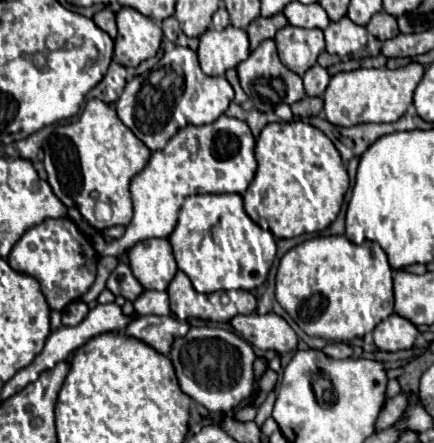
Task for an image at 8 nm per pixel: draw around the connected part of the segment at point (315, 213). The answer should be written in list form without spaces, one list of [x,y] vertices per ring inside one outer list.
[[[302,120],[264,126],[256,140],[256,174],[242,194],[248,216],[276,238],[320,232],[338,216],[350,186],[346,166],[332,140]]]

